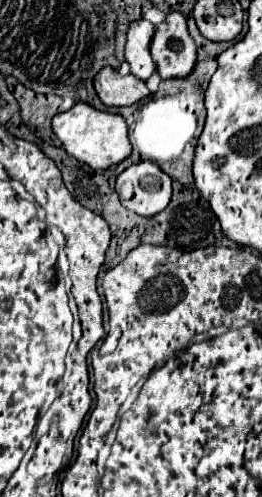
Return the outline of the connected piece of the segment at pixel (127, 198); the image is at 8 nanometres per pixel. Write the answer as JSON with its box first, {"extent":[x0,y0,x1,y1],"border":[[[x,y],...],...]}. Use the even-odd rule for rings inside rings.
{"extent":[115,162,171,216],"border":[[[139,162],[119,174],[115,184],[121,204],[141,216],[155,216],[171,202],[171,176],[155,162]]]}

